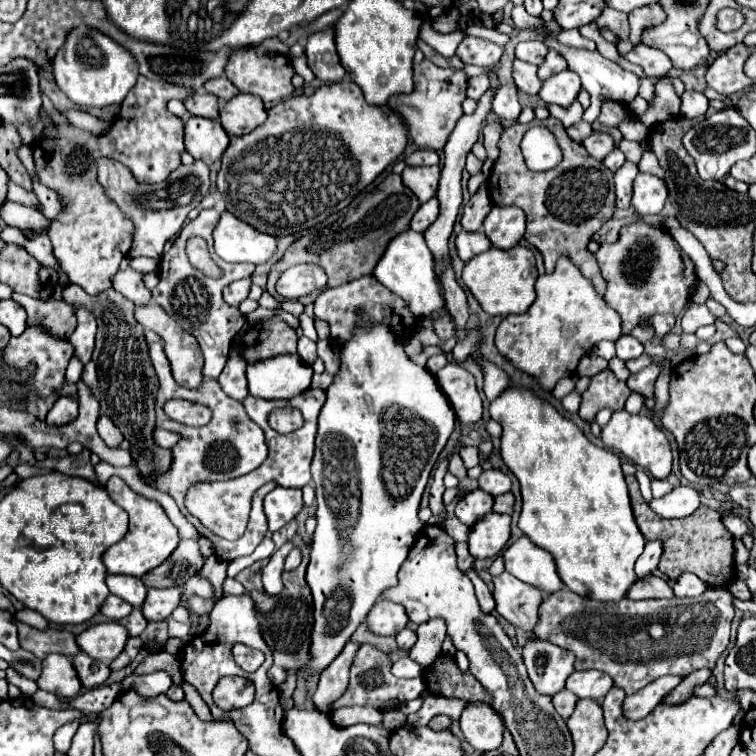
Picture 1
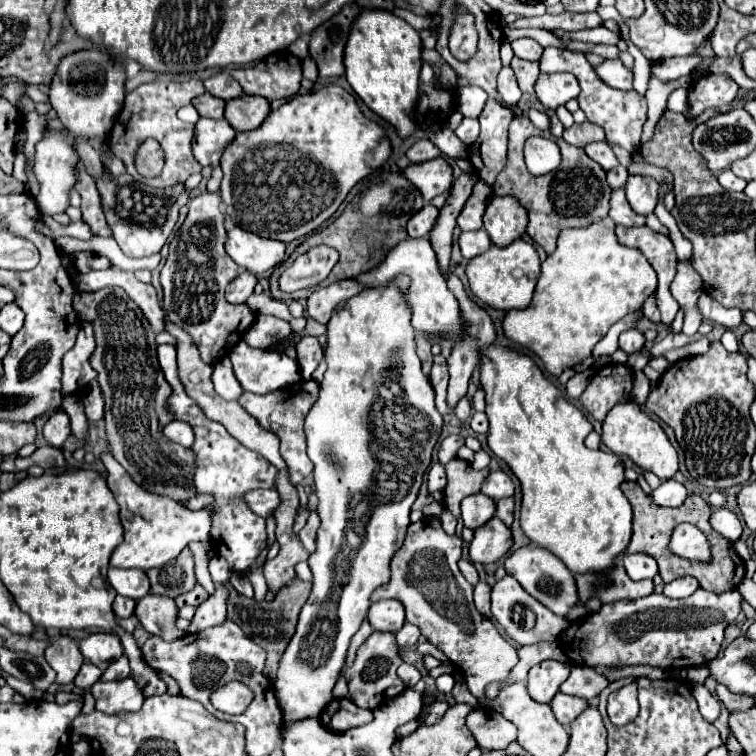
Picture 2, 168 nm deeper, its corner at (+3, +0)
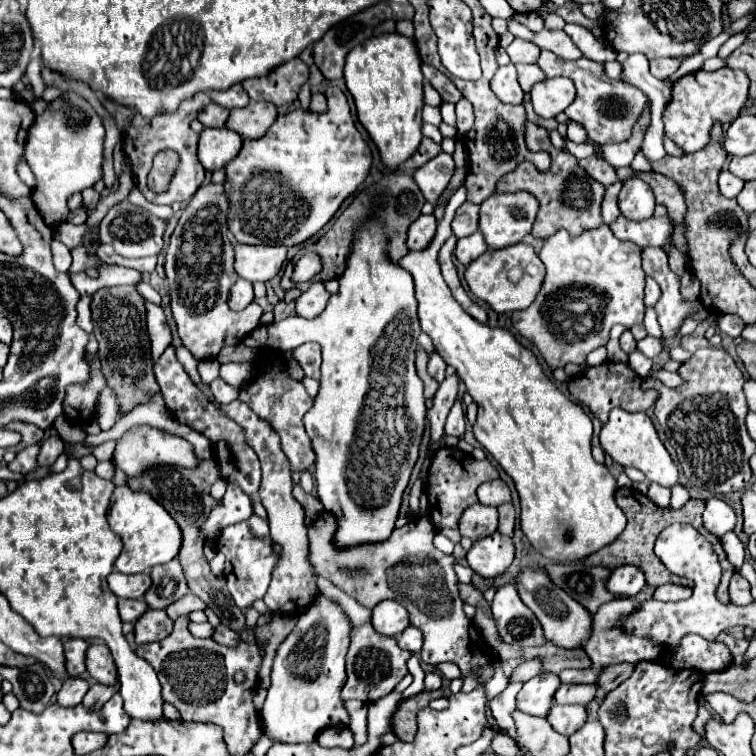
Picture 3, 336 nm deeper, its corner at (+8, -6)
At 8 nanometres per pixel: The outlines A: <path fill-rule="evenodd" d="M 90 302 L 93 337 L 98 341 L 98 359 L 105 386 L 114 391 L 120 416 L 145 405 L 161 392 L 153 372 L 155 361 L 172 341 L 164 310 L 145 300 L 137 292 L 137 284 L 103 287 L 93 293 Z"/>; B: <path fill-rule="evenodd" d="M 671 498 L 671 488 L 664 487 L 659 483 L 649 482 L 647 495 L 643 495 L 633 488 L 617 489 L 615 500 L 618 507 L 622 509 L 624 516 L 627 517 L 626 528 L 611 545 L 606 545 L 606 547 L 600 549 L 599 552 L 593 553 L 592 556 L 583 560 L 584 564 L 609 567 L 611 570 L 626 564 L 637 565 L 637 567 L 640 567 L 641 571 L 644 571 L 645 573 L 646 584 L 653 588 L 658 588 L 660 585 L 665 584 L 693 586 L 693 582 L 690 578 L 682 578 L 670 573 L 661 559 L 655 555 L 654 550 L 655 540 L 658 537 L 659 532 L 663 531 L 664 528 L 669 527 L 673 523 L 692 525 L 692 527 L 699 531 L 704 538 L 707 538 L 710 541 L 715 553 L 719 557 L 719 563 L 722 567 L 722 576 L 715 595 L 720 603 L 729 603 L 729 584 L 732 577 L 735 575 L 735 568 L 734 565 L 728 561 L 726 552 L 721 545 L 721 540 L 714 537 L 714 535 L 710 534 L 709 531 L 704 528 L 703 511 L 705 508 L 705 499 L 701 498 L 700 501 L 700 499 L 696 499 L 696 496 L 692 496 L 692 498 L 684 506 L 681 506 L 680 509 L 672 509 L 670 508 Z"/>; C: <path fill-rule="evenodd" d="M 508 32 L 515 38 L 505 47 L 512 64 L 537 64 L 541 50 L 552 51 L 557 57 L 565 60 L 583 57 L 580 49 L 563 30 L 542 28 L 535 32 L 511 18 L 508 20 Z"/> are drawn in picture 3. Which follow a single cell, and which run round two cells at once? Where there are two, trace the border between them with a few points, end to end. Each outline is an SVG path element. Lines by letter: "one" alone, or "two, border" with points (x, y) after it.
A: two, border (145, 300), (143, 306), (146, 330), (154, 362)
B: two, border (646, 495), (658, 506), (669, 508)
C: two, border (515, 38), (529, 40), (540, 50)

